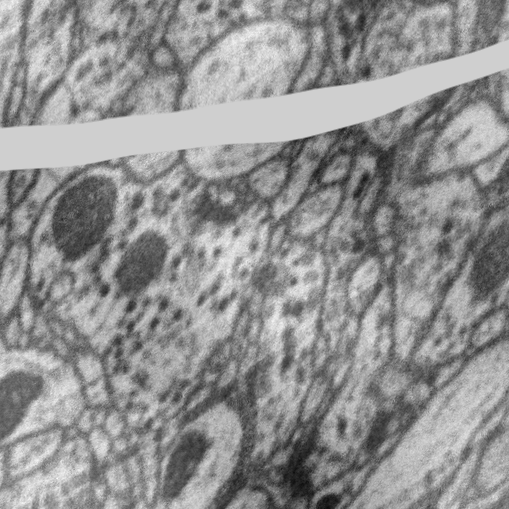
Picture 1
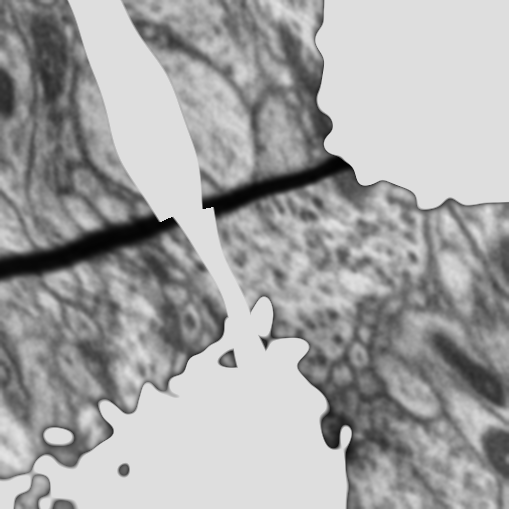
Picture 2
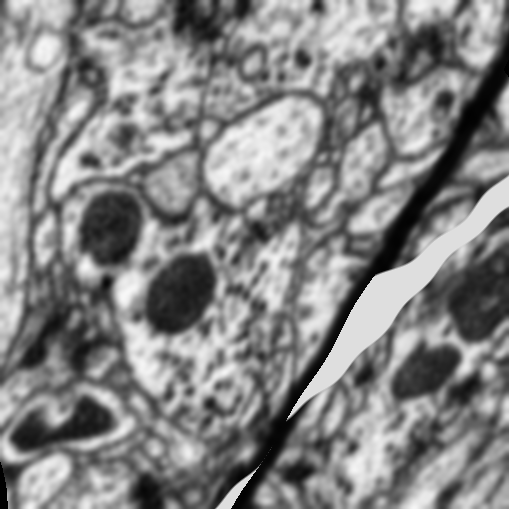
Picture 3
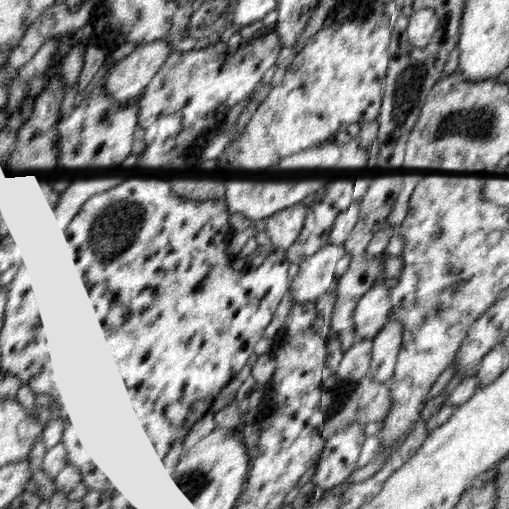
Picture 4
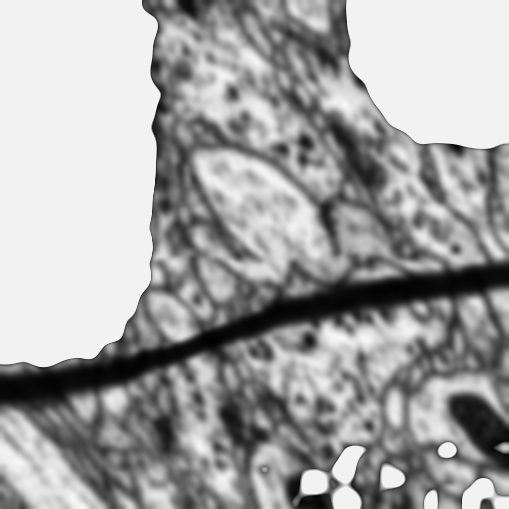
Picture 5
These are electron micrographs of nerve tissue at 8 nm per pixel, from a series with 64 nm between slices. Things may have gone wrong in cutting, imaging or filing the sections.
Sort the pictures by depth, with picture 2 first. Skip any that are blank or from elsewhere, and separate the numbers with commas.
2, 4, 5, 1, 3

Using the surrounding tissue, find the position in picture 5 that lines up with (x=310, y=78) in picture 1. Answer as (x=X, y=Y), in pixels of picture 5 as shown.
(x=200, y=209)

